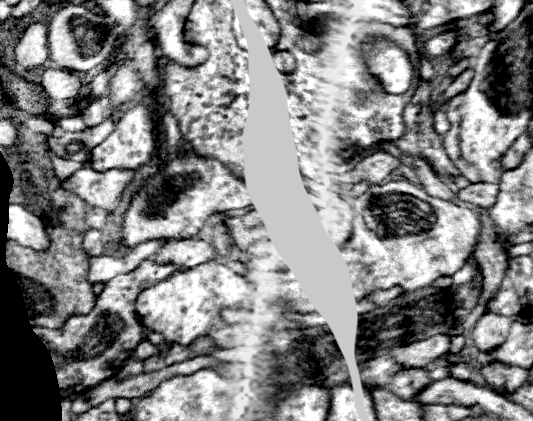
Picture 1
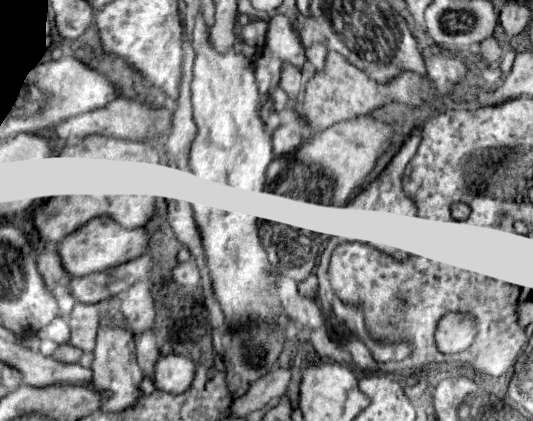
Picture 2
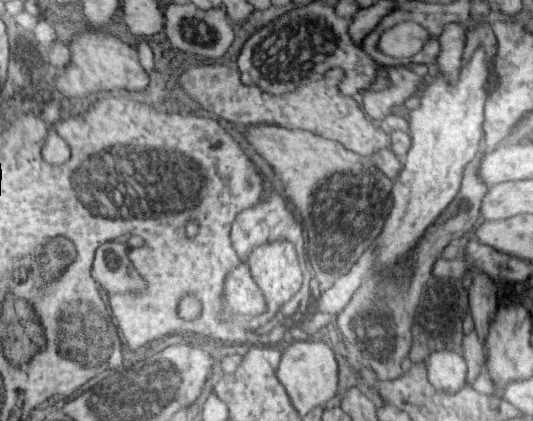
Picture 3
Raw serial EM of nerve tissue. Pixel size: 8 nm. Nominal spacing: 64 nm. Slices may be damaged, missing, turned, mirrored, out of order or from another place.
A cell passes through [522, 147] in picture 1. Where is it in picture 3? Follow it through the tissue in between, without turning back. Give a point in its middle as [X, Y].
[333, 420]

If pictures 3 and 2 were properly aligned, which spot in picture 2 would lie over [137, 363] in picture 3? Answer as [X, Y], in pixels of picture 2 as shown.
[491, 396]

